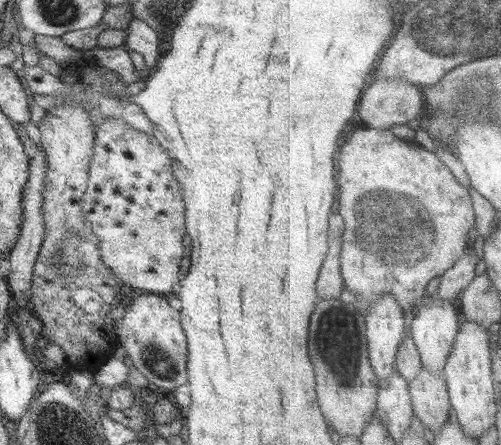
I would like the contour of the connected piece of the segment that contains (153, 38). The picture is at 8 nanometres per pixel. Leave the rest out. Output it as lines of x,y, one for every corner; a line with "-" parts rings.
133,17
126,31
125,42
130,50
144,56
146,69
150,70
157,65
160,47
160,36
146,21

